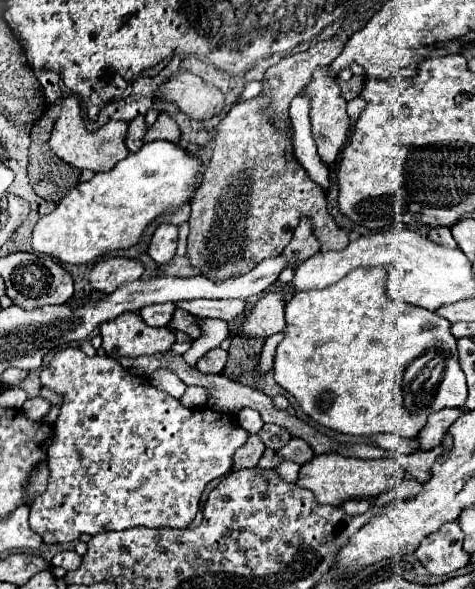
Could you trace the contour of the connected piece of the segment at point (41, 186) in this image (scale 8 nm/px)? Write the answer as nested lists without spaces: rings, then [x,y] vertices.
[[[53,105],[31,129],[31,147],[29,147],[29,183],[33,187],[33,191],[47,199],[47,201],[53,201],[53,203],[59,203],[67,191],[71,191],[77,183],[79,183],[79,169],[67,165],[65,161],[59,161],[59,157],[49,149],[47,141],[49,141],[49,135],[51,135],[51,129],[53,129],[53,123],[59,115],[59,105]]]

